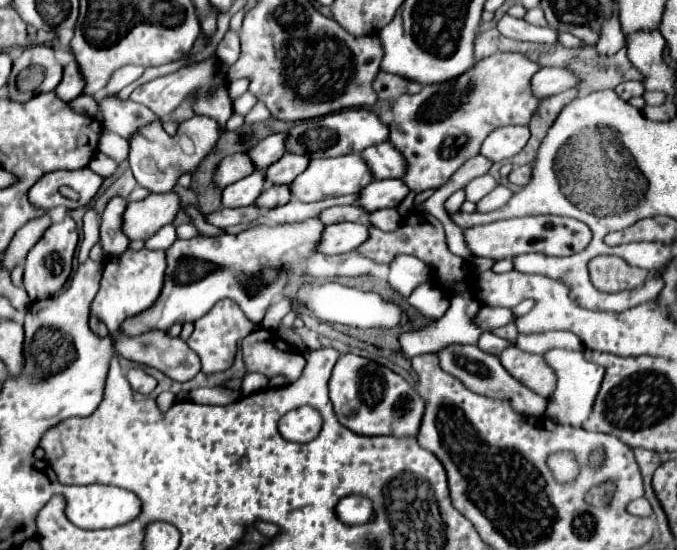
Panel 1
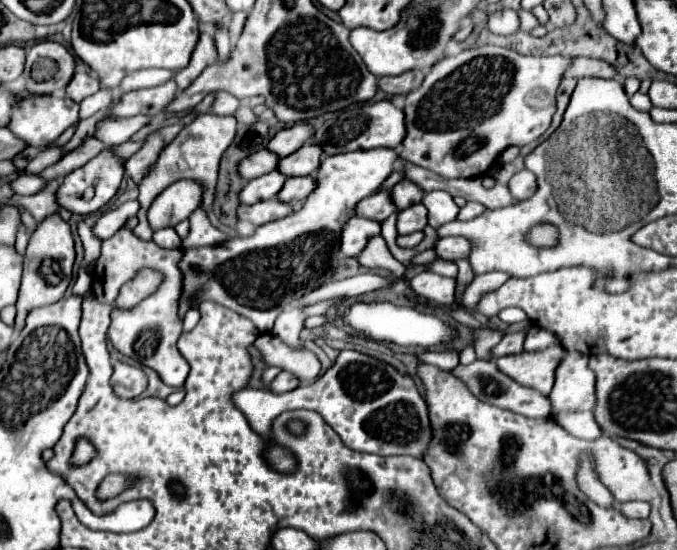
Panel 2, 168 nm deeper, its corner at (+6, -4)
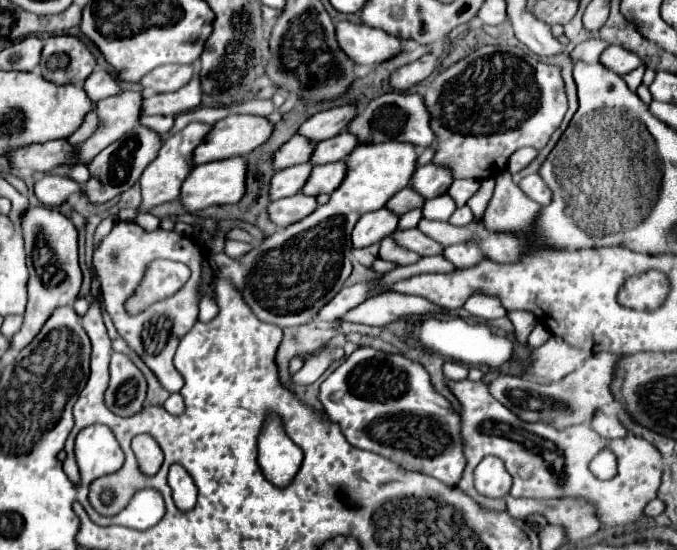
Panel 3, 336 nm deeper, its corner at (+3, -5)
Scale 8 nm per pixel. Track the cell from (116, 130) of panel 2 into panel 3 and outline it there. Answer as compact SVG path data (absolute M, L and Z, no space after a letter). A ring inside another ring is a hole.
M143 116L139 120L139 124L153 130L153 132L157 132L157 134L165 134L165 132L171 130L173 120L175 120L173 116Z

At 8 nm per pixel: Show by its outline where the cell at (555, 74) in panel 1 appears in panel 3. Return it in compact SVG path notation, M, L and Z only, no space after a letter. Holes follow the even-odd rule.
M607 46L607 50L601 54L599 62L619 76L625 76L631 70L635 70L637 66L641 66L641 60L633 52L625 50L621 46Z

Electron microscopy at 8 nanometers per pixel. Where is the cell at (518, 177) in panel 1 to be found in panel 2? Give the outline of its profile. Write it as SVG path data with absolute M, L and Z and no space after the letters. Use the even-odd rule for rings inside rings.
M520 171L520 173L516 173L512 179L510 179L510 183L508 183L508 187L510 187L510 193L518 199L518 201L524 201L524 199L528 199L528 197L532 197L534 193L536 193L536 177L534 177L534 173L530 173L530 171Z

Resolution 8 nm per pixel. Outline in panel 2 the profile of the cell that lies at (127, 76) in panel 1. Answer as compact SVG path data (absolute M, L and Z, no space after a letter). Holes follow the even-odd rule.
M142 69L142 71L134 71L134 73L126 75L124 81L120 83L120 89L132 91L132 89L158 87L158 85L164 85L166 81L170 81L172 77L174 77L174 71L168 71L168 69Z

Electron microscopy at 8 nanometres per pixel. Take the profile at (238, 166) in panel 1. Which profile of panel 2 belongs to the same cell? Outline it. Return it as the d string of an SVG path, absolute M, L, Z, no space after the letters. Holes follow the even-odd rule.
M260 149L242 161L238 171L242 173L244 179L254 179L254 177L260 177L264 173L278 169L278 163L280 163L280 157L274 151Z

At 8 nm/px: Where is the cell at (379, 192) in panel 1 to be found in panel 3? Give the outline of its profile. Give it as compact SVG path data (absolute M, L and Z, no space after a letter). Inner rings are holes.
M425 164L419 166L411 178L411 186L413 190L417 190L419 194L423 194L425 200L441 196L449 190L453 178L449 174L447 168L441 166L433 166L433 164Z

